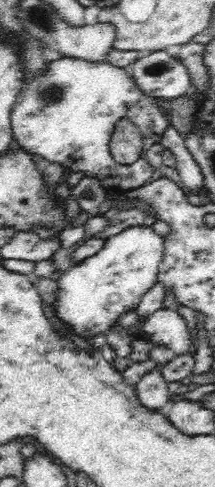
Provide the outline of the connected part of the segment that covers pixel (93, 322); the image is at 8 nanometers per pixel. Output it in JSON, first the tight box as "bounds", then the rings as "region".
{"bounds":[55,225,168,332],"region":[[[138,225],[129,227],[105,240],[103,248],[83,264],[69,267],[57,281],[61,288],[60,304],[55,309],[57,316],[71,322],[77,332],[97,332],[105,330],[109,323],[117,324],[117,315],[125,309],[137,306],[141,296],[158,280],[161,264],[165,259],[165,246],[168,241],[155,232],[151,226]]]}

